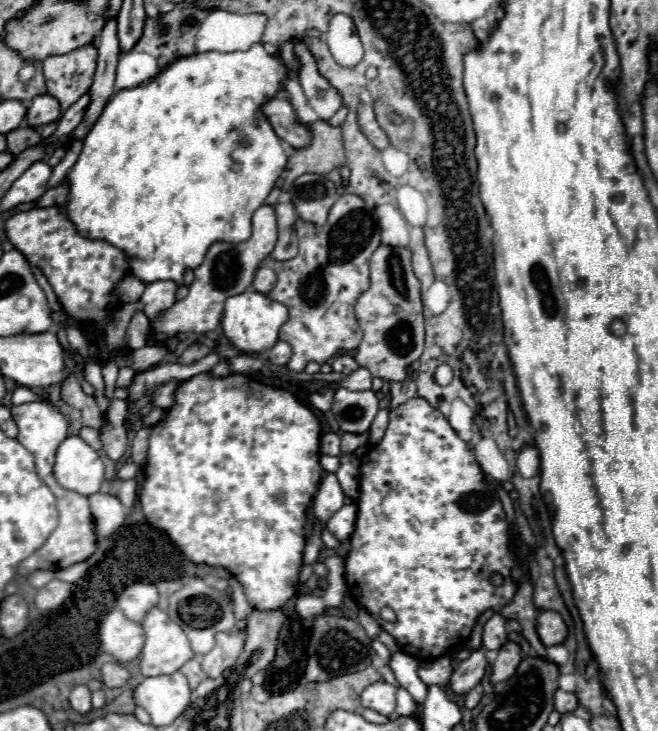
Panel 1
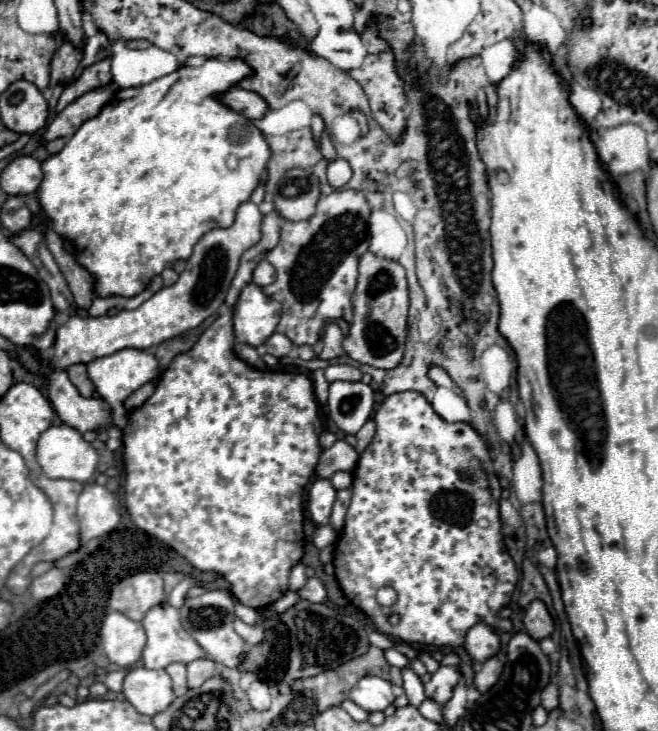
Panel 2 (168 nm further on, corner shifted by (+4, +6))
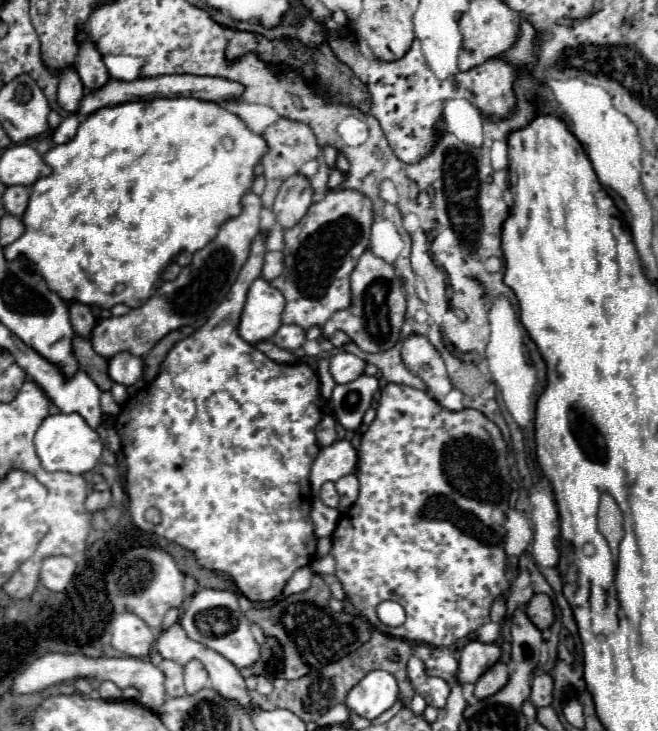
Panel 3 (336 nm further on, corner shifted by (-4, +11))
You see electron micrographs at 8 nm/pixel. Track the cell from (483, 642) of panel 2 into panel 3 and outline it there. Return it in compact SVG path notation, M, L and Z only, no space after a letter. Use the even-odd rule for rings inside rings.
M478 640L468 642L460 650L456 680L460 684L474 684L490 666L494 666L500 658L500 648L496 644L482 644Z

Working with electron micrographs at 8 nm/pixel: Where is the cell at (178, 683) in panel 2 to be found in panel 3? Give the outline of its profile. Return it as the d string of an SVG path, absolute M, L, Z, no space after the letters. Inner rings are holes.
M160 660L158 668L164 672L164 686L166 686L166 694L170 698L178 698L184 696L184 668L172 660Z

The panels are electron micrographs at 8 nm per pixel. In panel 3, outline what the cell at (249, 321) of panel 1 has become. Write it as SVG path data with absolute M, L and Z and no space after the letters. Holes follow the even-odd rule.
M256 278L248 290L248 298L242 310L238 332L240 336L250 342L258 344L268 340L276 334L282 326L282 310L284 310L284 296L276 288L268 284L264 278Z

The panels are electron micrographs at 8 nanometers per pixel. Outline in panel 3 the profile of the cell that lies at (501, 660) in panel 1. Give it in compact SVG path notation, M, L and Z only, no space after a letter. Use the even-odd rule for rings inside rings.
M498 662L498 664L494 664L488 672L484 672L478 678L476 688L474 688L474 696L478 700L484 700L488 696L494 696L500 688L504 688L506 682L508 682L508 668L506 668L506 664Z

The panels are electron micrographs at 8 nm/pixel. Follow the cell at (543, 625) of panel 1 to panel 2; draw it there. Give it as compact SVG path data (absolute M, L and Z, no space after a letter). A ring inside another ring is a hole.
M532 601L524 613L524 619L522 619L524 627L528 627L528 635L536 641L544 639L544 637L550 637L554 633L554 621L546 609L546 605L542 601Z

